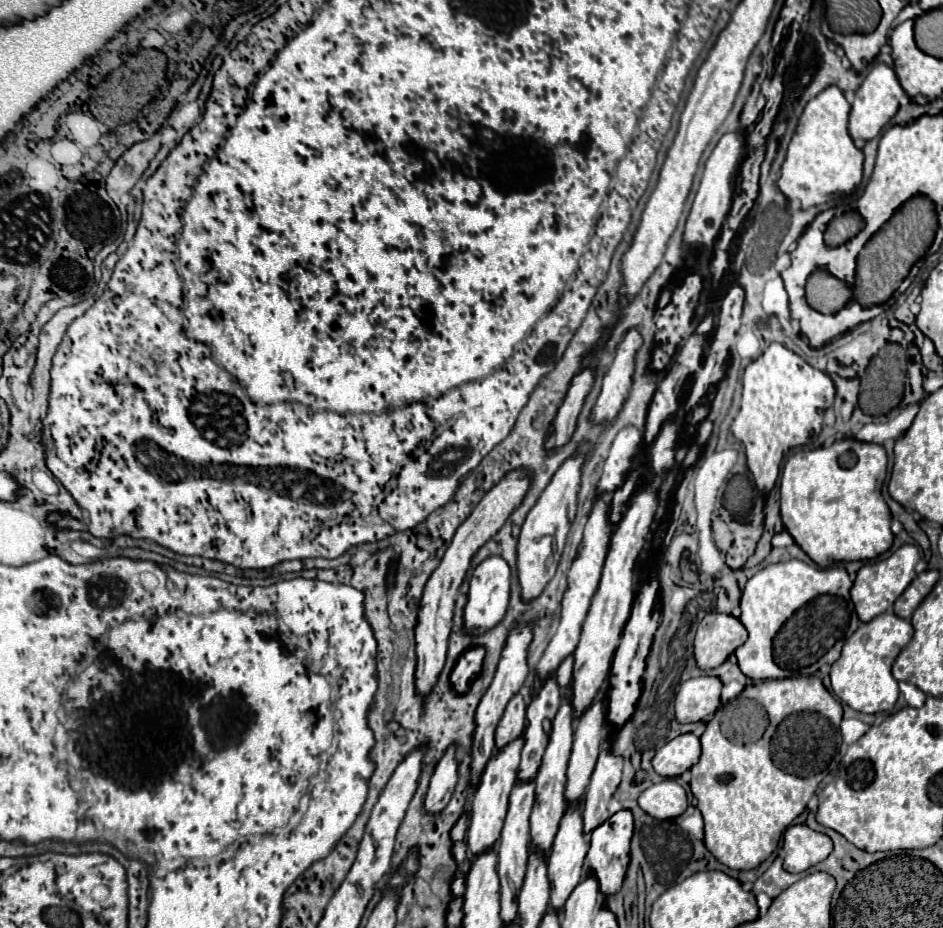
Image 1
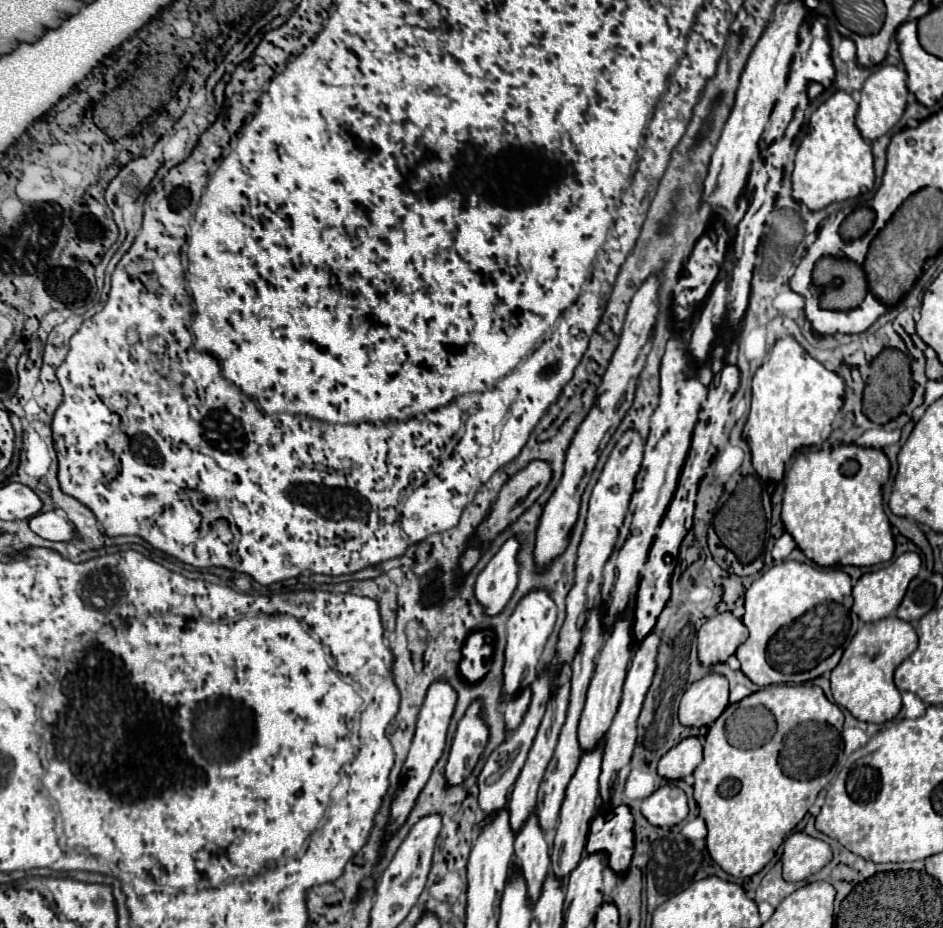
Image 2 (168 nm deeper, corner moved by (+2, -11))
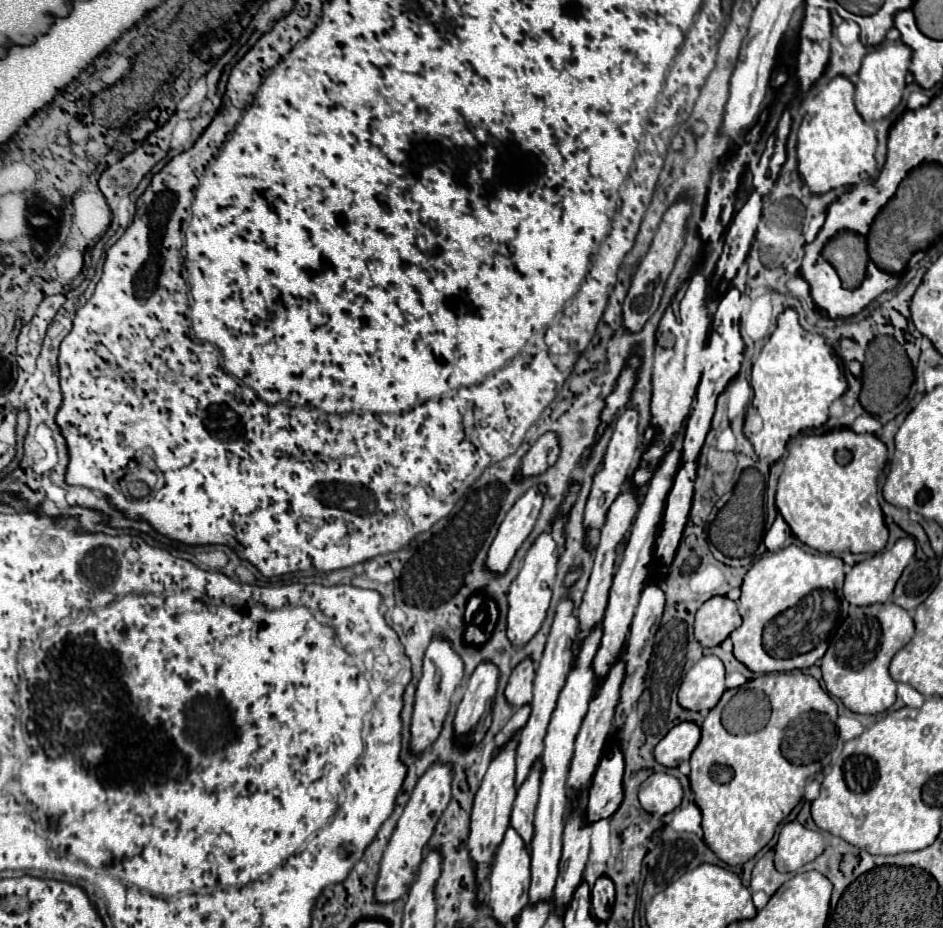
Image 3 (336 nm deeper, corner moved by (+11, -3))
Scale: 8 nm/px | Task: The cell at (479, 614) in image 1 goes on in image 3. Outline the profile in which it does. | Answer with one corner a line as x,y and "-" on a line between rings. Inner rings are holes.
541,485
531,487
507,513
505,521
499,527
499,533
495,541
491,543
489,557
487,557
487,569
495,573
505,573
511,559
515,557
515,551
521,547
521,543
529,537
539,513
543,507
543,495

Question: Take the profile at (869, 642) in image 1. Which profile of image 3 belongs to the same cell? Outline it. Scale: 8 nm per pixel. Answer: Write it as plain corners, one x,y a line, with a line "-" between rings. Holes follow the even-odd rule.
893,601
851,607
821,659
827,691
833,697
839,697
853,713
883,713
889,709
897,697
897,683
889,675
889,663
893,655
911,641
913,633
915,625
911,615
899,605
893,605

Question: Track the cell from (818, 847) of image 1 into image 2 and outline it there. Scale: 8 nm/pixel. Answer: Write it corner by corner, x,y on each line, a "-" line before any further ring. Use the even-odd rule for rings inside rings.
792,833
784,841
782,865
786,881
804,881
818,873
832,859
832,849
828,843
814,839
806,833

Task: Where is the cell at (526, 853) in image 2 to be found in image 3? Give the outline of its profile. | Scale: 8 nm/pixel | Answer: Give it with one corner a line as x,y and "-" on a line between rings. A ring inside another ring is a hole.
537,761
529,771
525,783
519,787
511,811
511,825
517,829
517,833
523,837
525,843
533,839
533,813
537,809
539,785
541,785
541,763

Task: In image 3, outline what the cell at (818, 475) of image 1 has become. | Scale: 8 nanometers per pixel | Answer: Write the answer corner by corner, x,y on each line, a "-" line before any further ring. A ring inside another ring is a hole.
851,429
825,435
807,435
791,443
785,469
779,477
775,505
791,531
809,547
821,553
877,553
887,545
887,527
879,507
878,476
889,463
885,443
875,435
855,433

